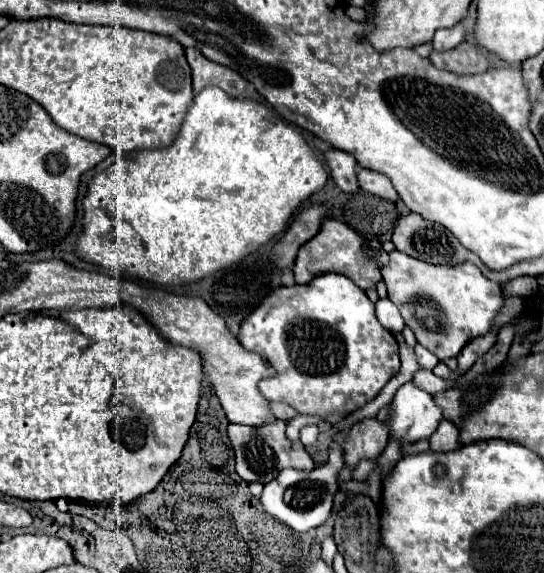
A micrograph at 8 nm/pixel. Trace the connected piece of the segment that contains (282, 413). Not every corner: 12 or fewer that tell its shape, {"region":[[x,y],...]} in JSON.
{"region":[[271,404],[271,410],[279,420],[297,416],[297,410],[287,404]]}

